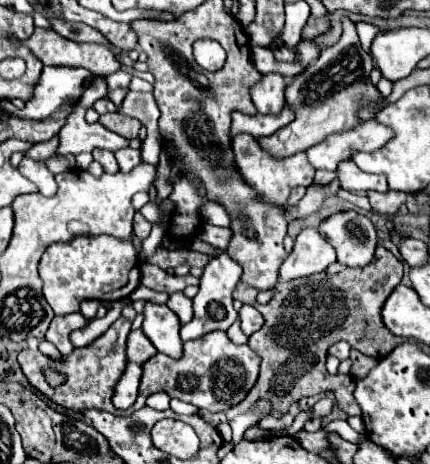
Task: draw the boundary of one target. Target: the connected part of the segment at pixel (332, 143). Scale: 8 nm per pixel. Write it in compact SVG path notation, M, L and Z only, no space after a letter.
M368 120L352 130L328 136L324 142L306 150L314 168L336 170L340 162L350 160L354 152L374 152L394 138L392 128L378 120Z

